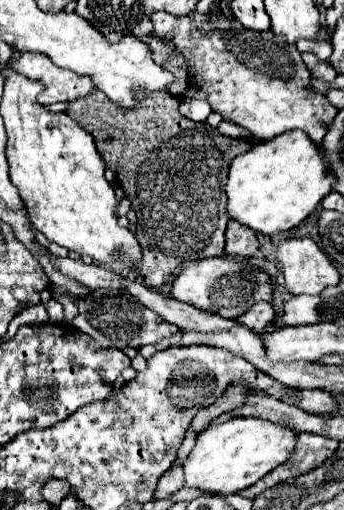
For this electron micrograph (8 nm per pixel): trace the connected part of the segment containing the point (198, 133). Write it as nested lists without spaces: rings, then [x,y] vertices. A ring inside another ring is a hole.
[[[95,88],[91,96],[69,100],[67,104],[65,112],[95,138],[105,166],[115,172],[125,196],[131,200],[131,208],[137,214],[135,238],[143,250],[139,276],[149,288],[161,288],[167,284],[183,262],[223,256],[225,226],[229,224],[229,216],[225,212],[227,170],[231,160],[241,152],[249,152],[253,142],[223,136],[207,122],[191,122],[183,118],[179,114],[179,100],[167,92],[143,100],[143,104],[137,104],[133,110],[113,104],[107,96],[103,96],[103,92],[99,92],[99,88]]]

